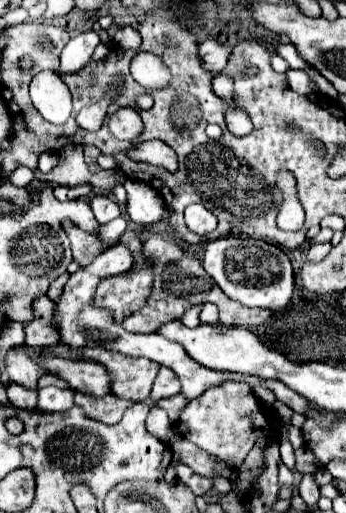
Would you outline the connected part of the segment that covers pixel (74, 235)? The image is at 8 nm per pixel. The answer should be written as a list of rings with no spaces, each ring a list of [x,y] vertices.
[[[65,219],[61,223],[61,227],[71,241],[73,261],[77,261],[81,267],[87,267],[89,263],[93,263],[93,259],[107,249],[107,245],[103,245],[103,239],[99,233],[85,233],[77,225],[73,225],[69,219]]]

